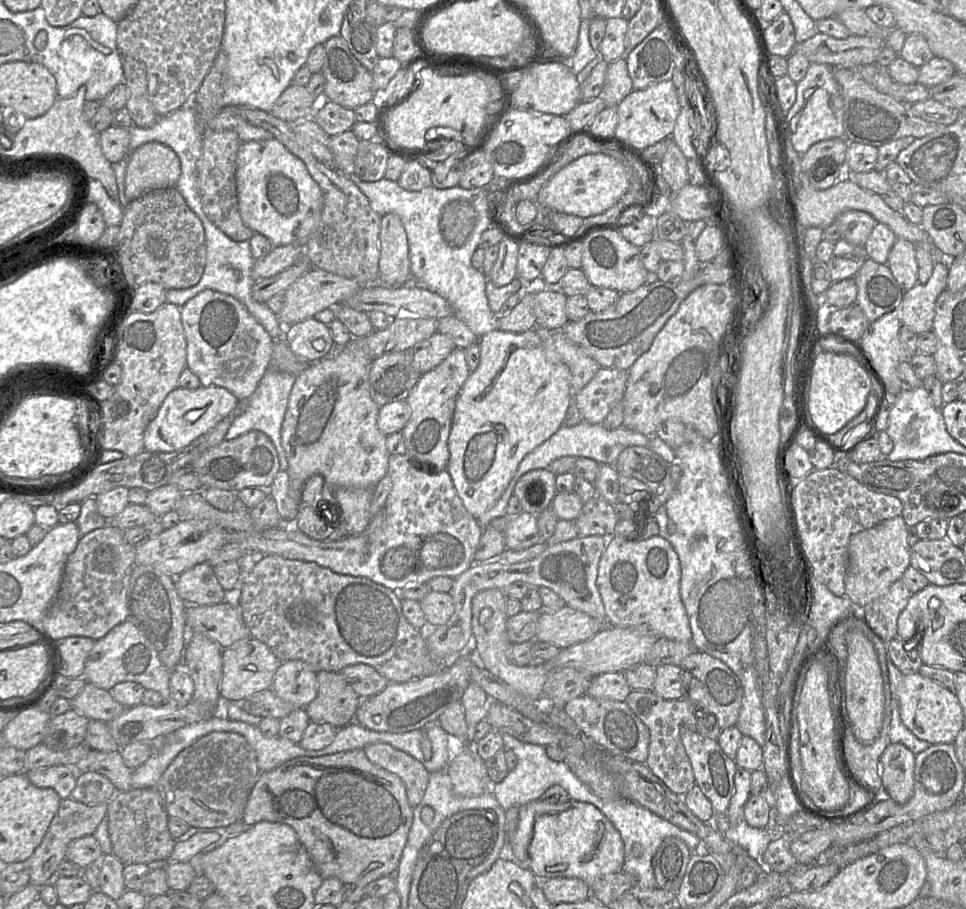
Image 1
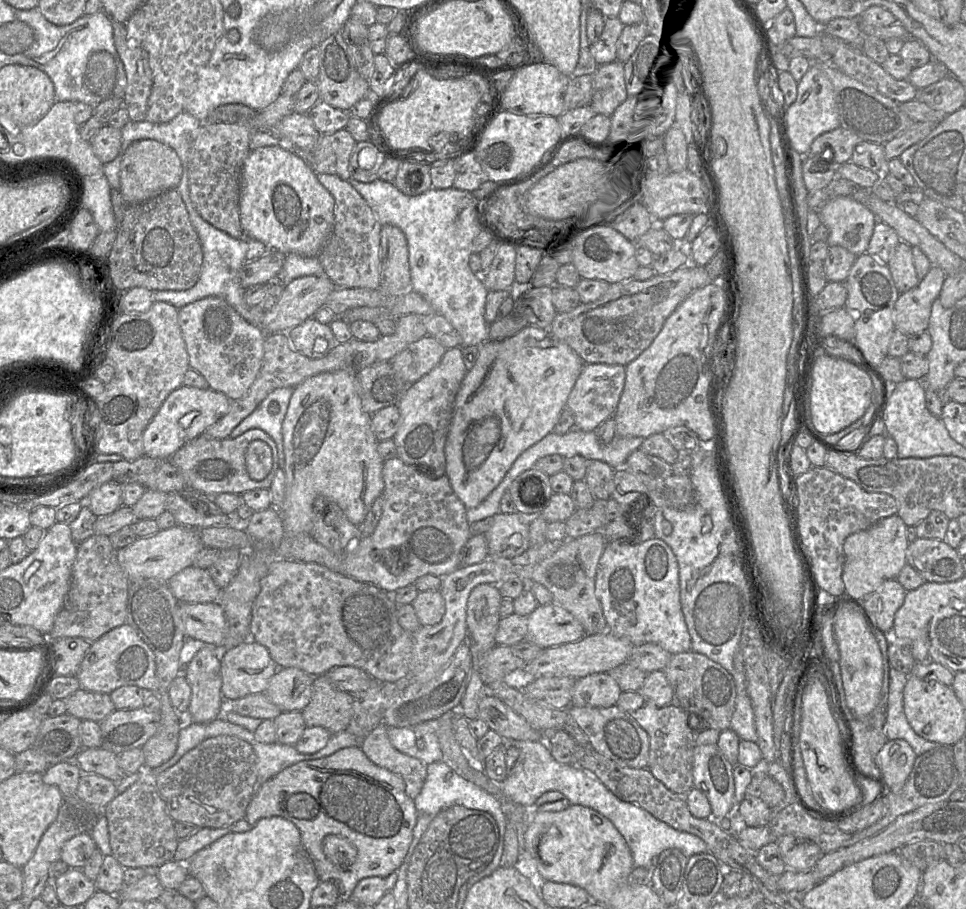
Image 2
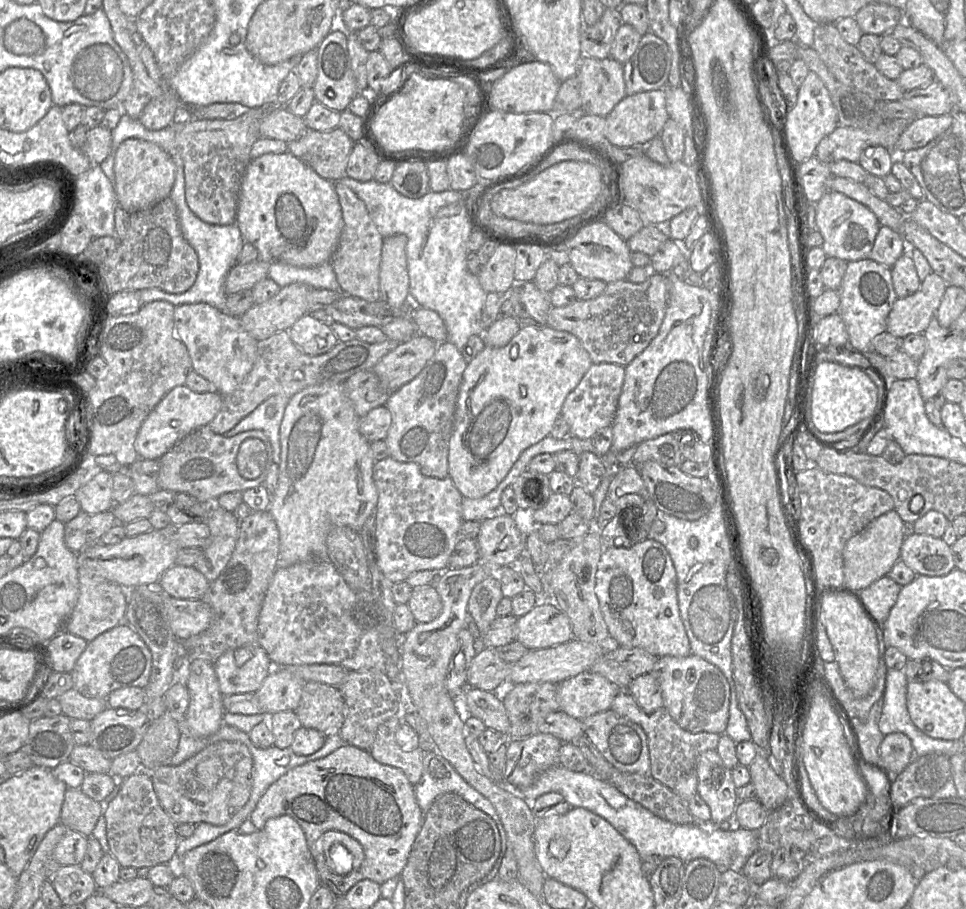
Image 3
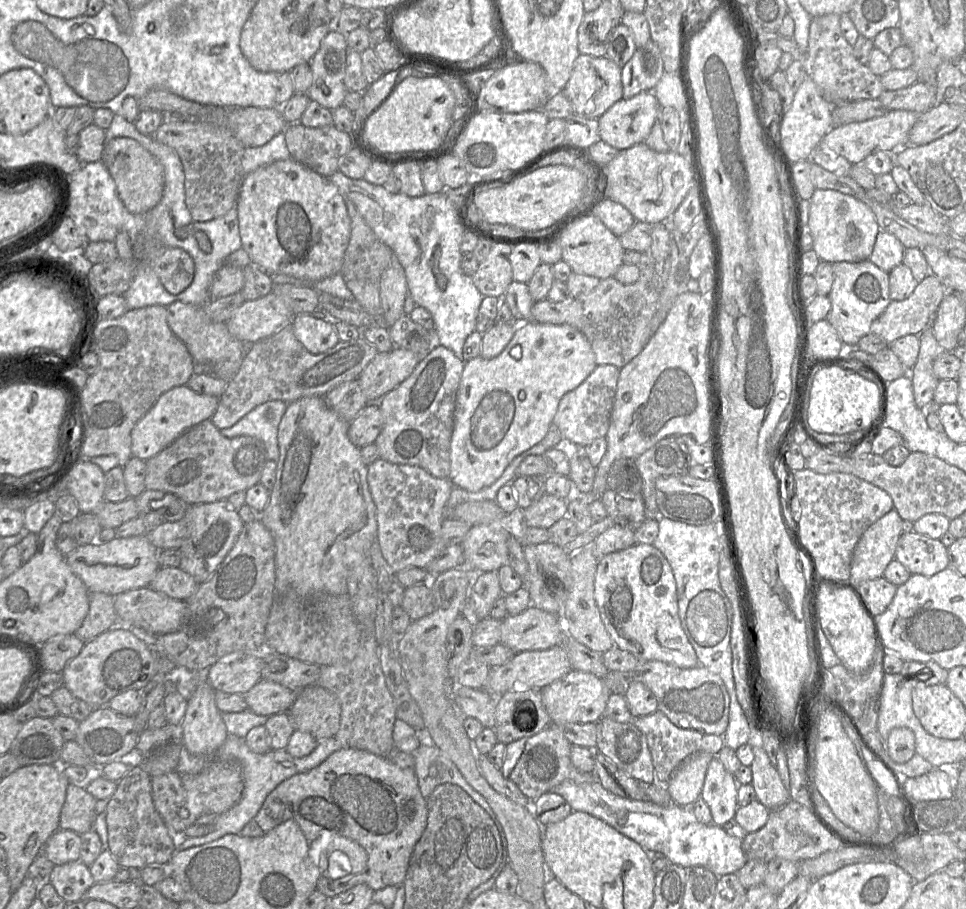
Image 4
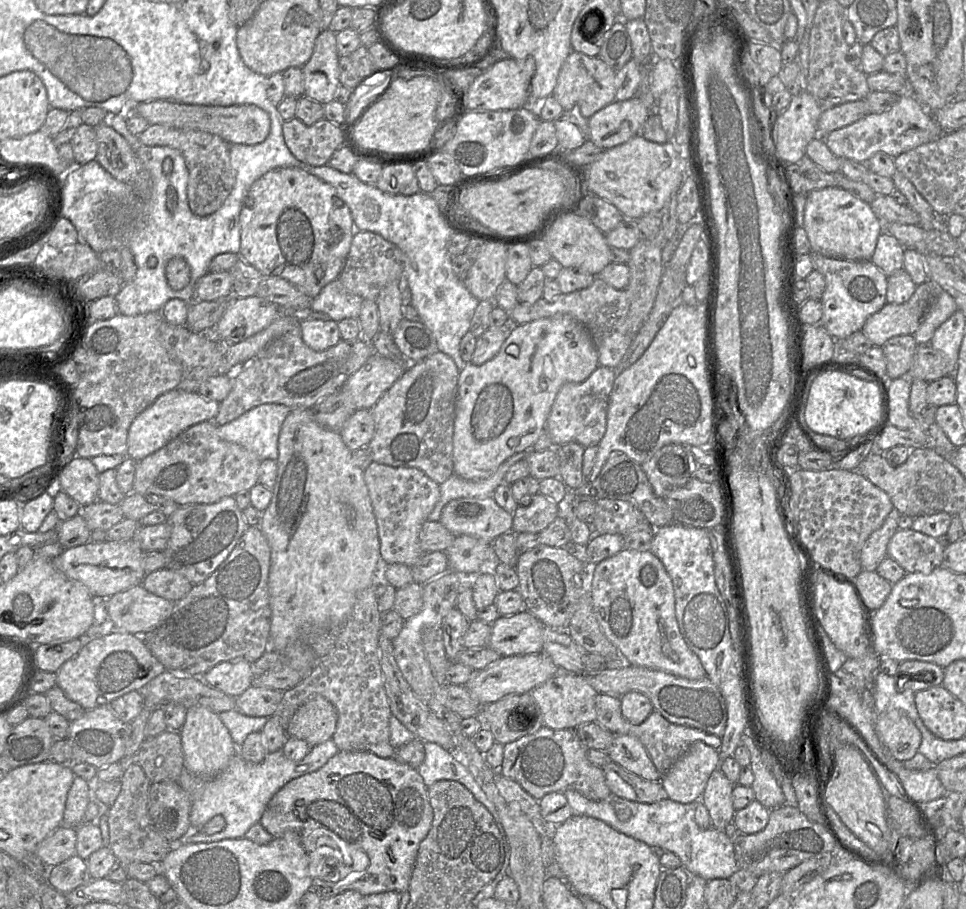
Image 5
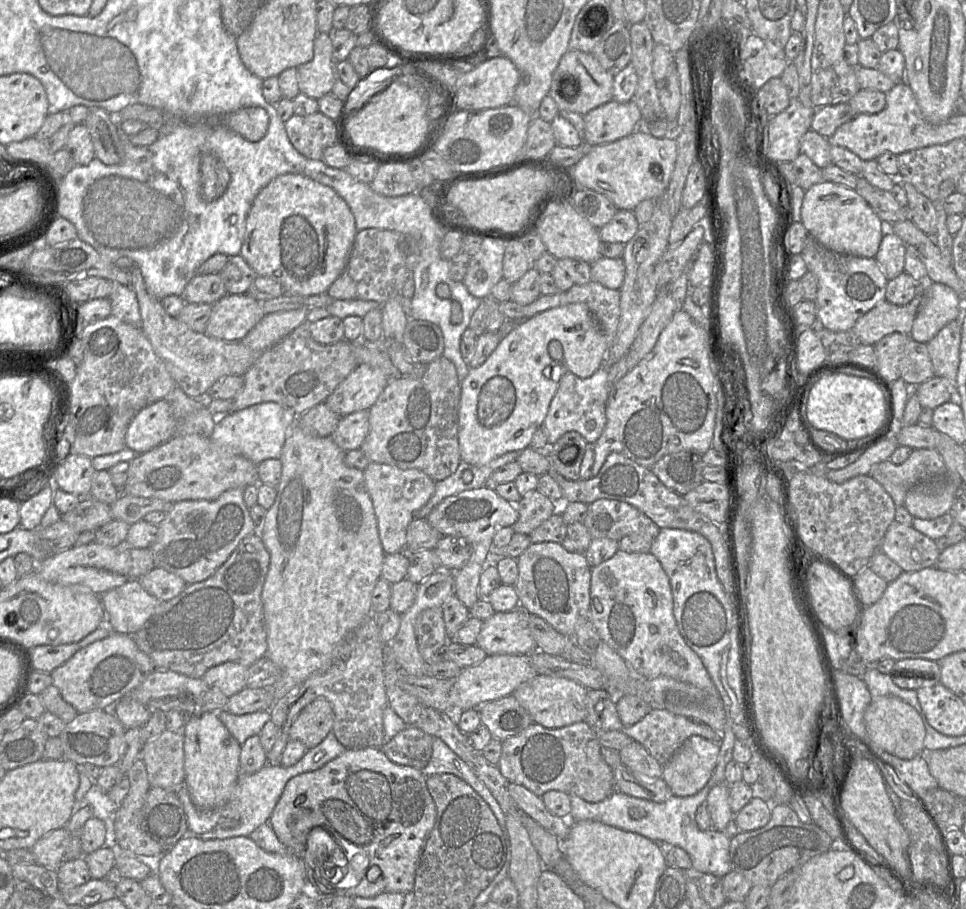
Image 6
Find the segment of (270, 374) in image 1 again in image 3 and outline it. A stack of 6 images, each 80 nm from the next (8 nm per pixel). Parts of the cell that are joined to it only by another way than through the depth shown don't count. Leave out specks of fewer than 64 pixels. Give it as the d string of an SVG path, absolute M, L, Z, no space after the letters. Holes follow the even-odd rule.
M281 394L270 396L224 435L232 437L247 430L261 430L270 440L273 449L273 462L279 465L280 425L289 399L288 396Z

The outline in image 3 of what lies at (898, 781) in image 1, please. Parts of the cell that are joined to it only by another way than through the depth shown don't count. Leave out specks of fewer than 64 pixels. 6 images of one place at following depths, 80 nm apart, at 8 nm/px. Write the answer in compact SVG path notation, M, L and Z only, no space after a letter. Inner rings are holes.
M900 732L884 736L880 745L880 757L878 767L884 769L890 776L899 775L914 758L911 740Z

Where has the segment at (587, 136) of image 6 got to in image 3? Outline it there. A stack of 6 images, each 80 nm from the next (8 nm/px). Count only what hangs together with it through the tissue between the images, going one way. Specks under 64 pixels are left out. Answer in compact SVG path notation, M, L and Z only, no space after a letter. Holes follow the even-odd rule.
M665 88L640 92L633 95L626 95L618 104L616 104L612 111L605 117L605 138L606 141L610 144L622 148L648 145L654 137L660 135L668 119L669 115L666 110Z

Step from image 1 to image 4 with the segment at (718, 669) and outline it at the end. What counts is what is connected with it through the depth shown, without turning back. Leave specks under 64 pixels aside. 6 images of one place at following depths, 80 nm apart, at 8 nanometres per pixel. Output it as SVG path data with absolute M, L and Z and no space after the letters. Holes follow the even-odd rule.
M641 661L629 671L609 671L602 678L611 692L623 692L632 682L643 683L655 696L658 710L677 727L723 736L729 721L729 694L721 677L704 666L679 668L662 661Z

